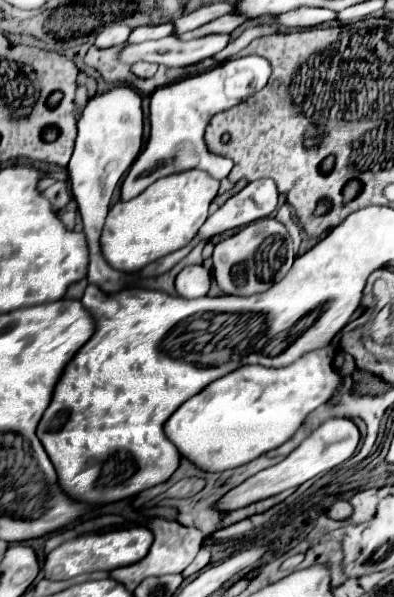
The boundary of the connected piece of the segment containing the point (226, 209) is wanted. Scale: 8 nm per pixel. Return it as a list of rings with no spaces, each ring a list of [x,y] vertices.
[[[255,180],[249,182],[241,192],[231,196],[215,214],[211,214],[201,226],[195,240],[185,246],[193,248],[199,240],[211,238],[225,230],[251,224],[253,220],[269,216],[277,208],[277,186],[273,180]]]

